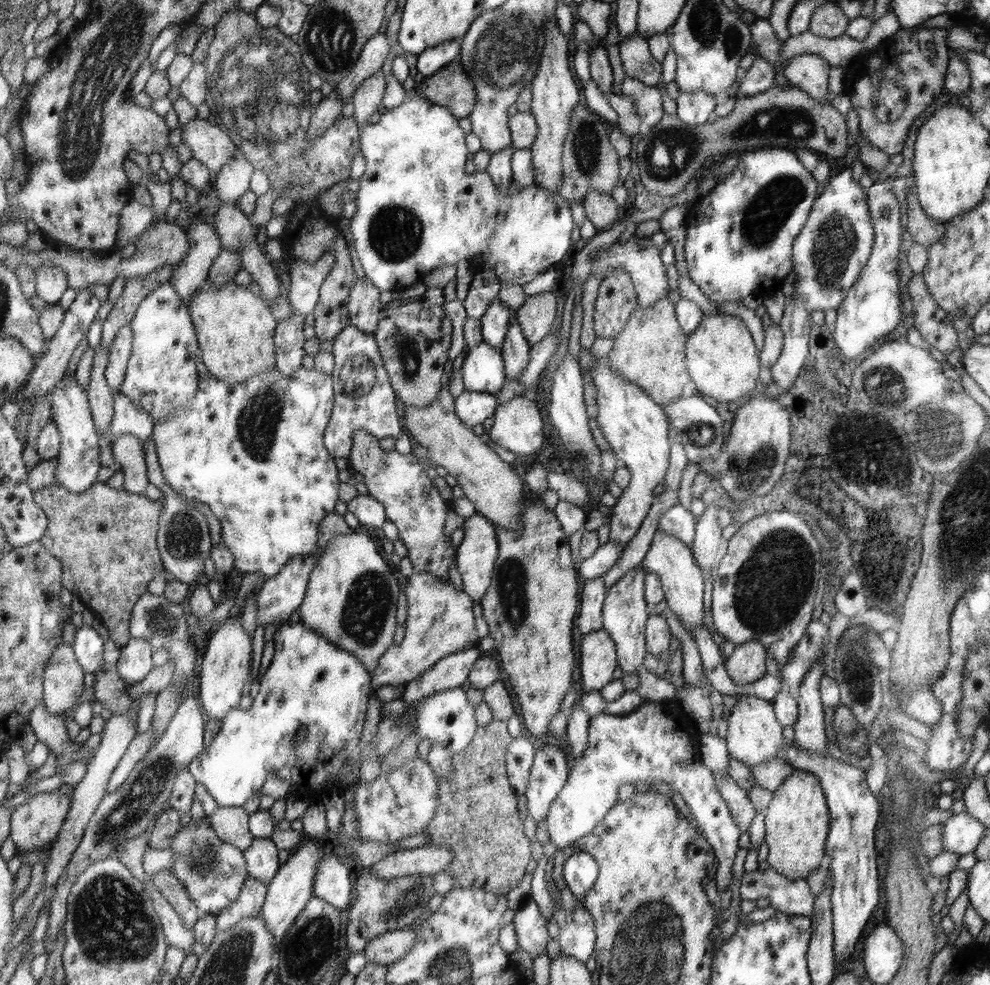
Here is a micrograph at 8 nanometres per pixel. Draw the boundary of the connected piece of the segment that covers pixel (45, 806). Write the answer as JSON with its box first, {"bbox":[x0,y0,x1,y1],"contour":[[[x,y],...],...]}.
{"bbox":[11,792,70,854],"contour":[[[57,792],[36,793],[31,797],[27,797],[27,802],[22,803],[22,805],[13,811],[11,838],[17,845],[18,854],[23,852],[23,850],[50,848],[65,821],[70,803],[70,796],[60,795]]]}

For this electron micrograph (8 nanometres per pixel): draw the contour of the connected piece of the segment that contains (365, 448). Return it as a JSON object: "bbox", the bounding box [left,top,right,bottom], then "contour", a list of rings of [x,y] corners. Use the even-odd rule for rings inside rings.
{"bbox":[347,429,456,580],"contour":[[[362,429],[354,434],[352,453],[347,459],[360,478],[362,492],[378,500],[384,506],[387,520],[396,524],[399,539],[406,545],[407,557],[415,570],[449,580],[448,572],[456,550],[444,534],[448,502],[426,476],[417,459],[412,454],[401,454],[396,449],[382,450],[378,446],[377,435]]]}

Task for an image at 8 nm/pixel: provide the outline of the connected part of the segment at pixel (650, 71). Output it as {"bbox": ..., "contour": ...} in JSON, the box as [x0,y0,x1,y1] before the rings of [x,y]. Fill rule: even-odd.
{"bbox":[618,31,662,87],"contour":[[[634,31],[622,37],[618,32],[618,48],[625,76],[651,87],[659,84],[662,64],[652,57],[647,39],[642,34]]]}

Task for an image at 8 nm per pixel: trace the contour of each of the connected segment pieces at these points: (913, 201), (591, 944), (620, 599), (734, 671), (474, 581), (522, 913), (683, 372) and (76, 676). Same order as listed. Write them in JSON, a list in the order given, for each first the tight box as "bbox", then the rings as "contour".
[{"bbox":[908,182,945,248],"contour":[[[914,182],[908,195],[908,229],[916,243],[928,248],[945,234],[944,226],[934,225],[934,220],[923,211],[914,194]]]},{"bbox":[558,905,595,963],"contour":[[[578,905],[572,912],[572,921],[560,929],[558,942],[562,955],[578,958],[578,963],[586,963],[593,956],[595,948],[595,926],[592,915]]]},{"bbox":[603,565,650,674],"contour":[[[642,565],[629,570],[614,586],[607,589],[603,603],[603,629],[609,631],[616,643],[618,665],[623,674],[635,674],[643,667],[648,645],[645,626],[650,618],[650,607],[645,600],[646,570]]]},{"bbox":[725,641,766,686],"contour":[[[748,641],[736,645],[732,654],[725,659],[725,669],[733,678],[733,681],[740,686],[750,684],[766,674],[766,647],[760,641]]]},{"bbox":[456,514,499,603],"contour":[[[473,514],[465,520],[463,530],[464,539],[458,546],[456,564],[463,580],[464,593],[472,599],[473,603],[481,603],[490,586],[496,559],[499,555],[496,527],[493,527],[484,515]]]},{"bbox":[515,898,549,959],"contour":[[[528,898],[517,910],[515,924],[518,947],[535,959],[547,948],[549,933],[547,919],[542,916],[538,905]]]},{"bbox":[608,295,692,408],"contour":[[[666,295],[653,305],[639,305],[625,329],[613,339],[613,347],[608,356],[613,370],[630,382],[636,382],[663,408],[681,396],[684,385],[692,380],[688,371],[688,356],[685,354],[687,334],[676,322],[676,306],[671,299]]]},{"bbox":[43,641,85,716],"contour":[[[64,641],[59,642],[45,668],[43,703],[50,714],[63,716],[80,704],[85,687],[84,675],[73,646]]]}]

